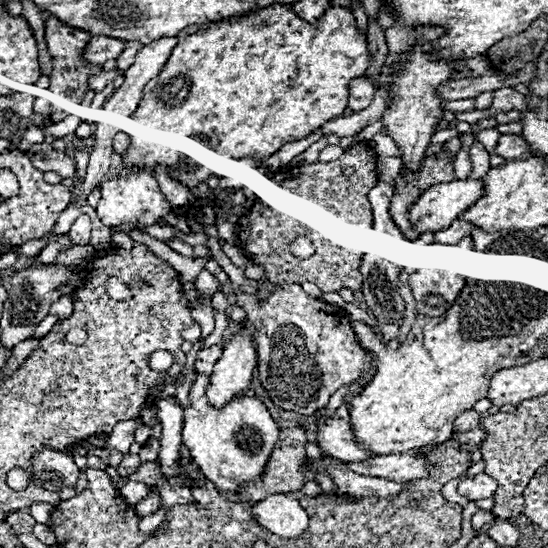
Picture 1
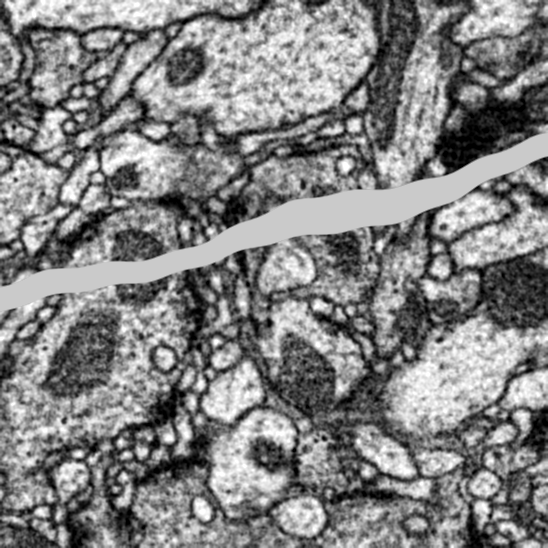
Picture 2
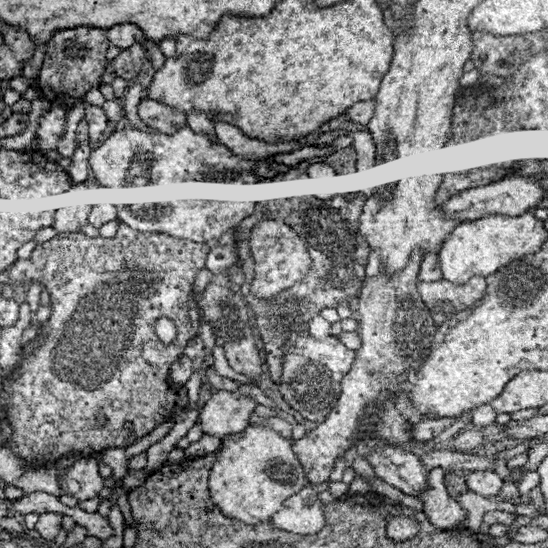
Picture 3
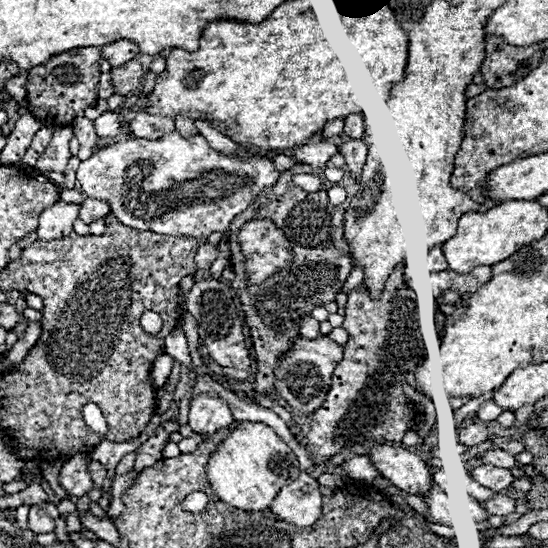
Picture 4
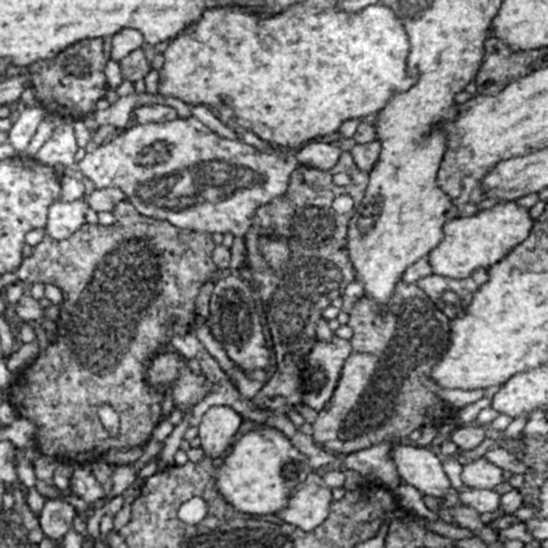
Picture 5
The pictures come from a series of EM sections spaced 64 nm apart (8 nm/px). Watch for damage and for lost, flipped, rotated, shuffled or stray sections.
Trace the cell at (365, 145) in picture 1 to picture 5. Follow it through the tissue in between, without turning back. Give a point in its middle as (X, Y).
(294, 299)

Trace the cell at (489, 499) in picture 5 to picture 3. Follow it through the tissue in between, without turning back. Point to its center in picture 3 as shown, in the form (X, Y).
(496, 517)

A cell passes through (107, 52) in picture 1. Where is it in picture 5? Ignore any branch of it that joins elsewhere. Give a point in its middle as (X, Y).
(124, 42)

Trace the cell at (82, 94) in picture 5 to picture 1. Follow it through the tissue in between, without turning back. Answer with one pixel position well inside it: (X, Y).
(66, 44)

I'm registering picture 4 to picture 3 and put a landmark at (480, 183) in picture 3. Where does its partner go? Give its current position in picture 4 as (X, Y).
(490, 168)

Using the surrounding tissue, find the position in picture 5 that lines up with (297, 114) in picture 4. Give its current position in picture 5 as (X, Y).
(305, 115)

